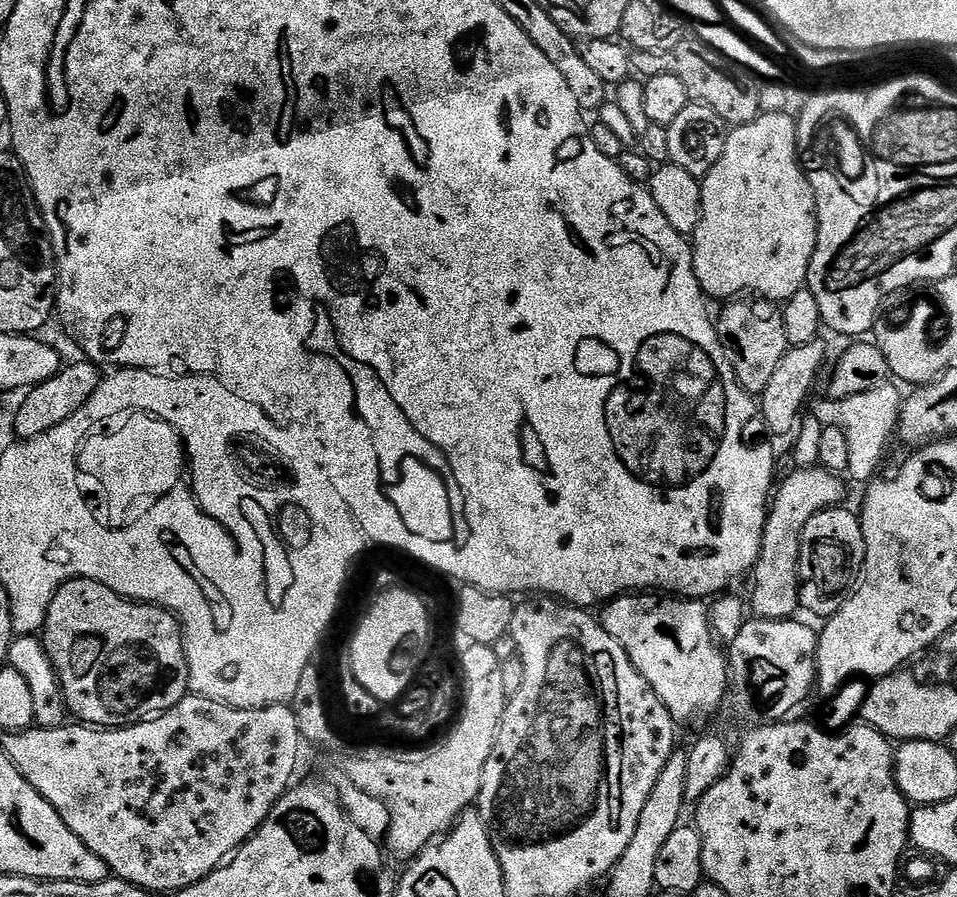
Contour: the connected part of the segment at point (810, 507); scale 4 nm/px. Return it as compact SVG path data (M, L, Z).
M819 466L796 468L784 481L782 480L779 481L778 487L771 497L758 562L750 576L750 581L752 580L750 608L751 611L752 608L756 611L753 613L761 620L790 620L801 611L800 547L802 546L802 530L806 530L806 522L810 522L810 518L814 518L814 514L845 503L845 481L837 473L828 472L825 468Z

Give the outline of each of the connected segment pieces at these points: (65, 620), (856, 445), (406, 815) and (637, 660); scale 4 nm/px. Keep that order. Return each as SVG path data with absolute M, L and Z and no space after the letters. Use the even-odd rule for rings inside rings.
M77 578L61 584L50 602L42 639L60 679L67 711L71 715L73 712L77 721L89 726L127 728L169 712L189 695L188 659L179 620L167 608L128 600L102 586L102 582Z
M889 382L874 390L866 390L866 394L854 394L839 401L838 427L846 434L846 443L850 449L850 466L846 476L849 481L857 480L861 486L867 485L877 475L875 472L884 460L884 451L887 450L888 443L894 440L900 427L902 395L895 386L897 387L895 383Z
M469 643L460 653L460 668L464 671L464 709L461 710L456 725L441 735L436 748L429 749L425 754L409 753L408 756L398 756L396 753L371 755L371 760L367 763L354 765L357 768L357 779L363 786L392 800L396 815L394 821L386 824L386 848L391 855L393 852L396 856L408 856L407 858L419 856L429 844L451 832L453 824L459 820L462 813L469 811L480 799L486 758L490 758L490 750L494 750L496 735L504 717L504 708L510 698L502 683L502 662L491 646Z
M625 594L607 601L604 613L599 613L600 625L626 650L630 662L650 682L654 694L662 698L662 706L670 710L672 719L681 725L688 724L691 720L704 720L722 708L722 701L728 687L728 674L722 667L722 652L716 649L712 641L714 629L710 623L709 613L704 613L700 602L689 602L684 598L673 598L664 594Z

